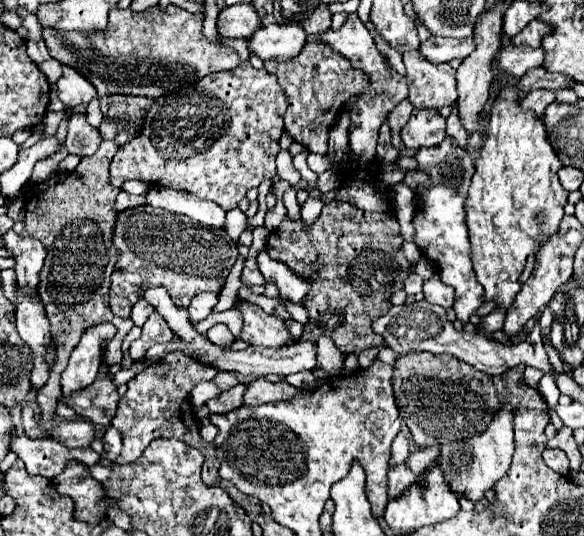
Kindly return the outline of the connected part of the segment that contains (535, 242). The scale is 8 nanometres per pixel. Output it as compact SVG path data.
M508 87L500 93L492 113L490 125L486 131L480 157L476 159L476 173L470 185L470 197L466 201L466 225L470 231L472 245L472 263L478 283L484 287L484 303L494 301L498 309L508 309L520 291L520 273L528 255L538 253L540 245L556 233L558 223L564 217L564 203L568 191L558 181L558 169L562 167L558 155L554 153L542 121L532 113L524 111L518 105L520 93L514 87Z

